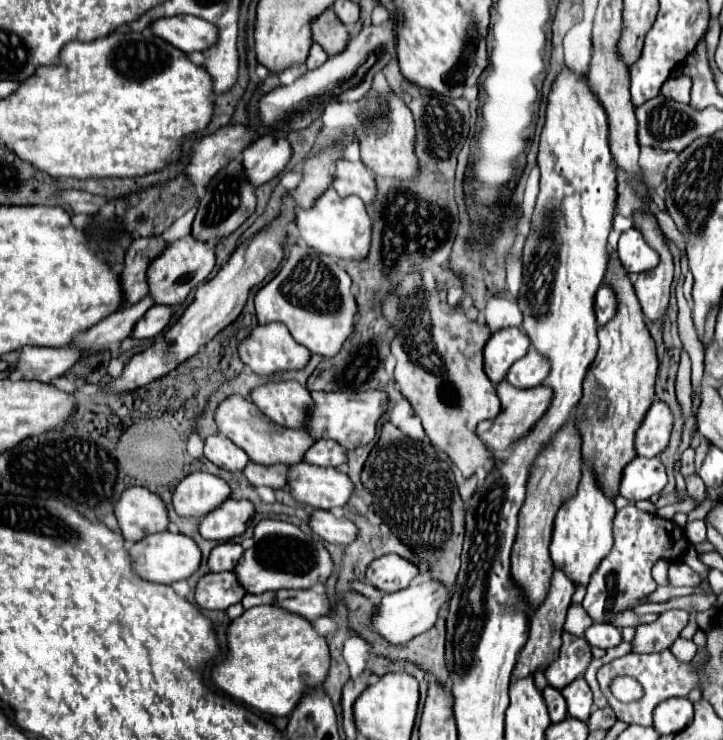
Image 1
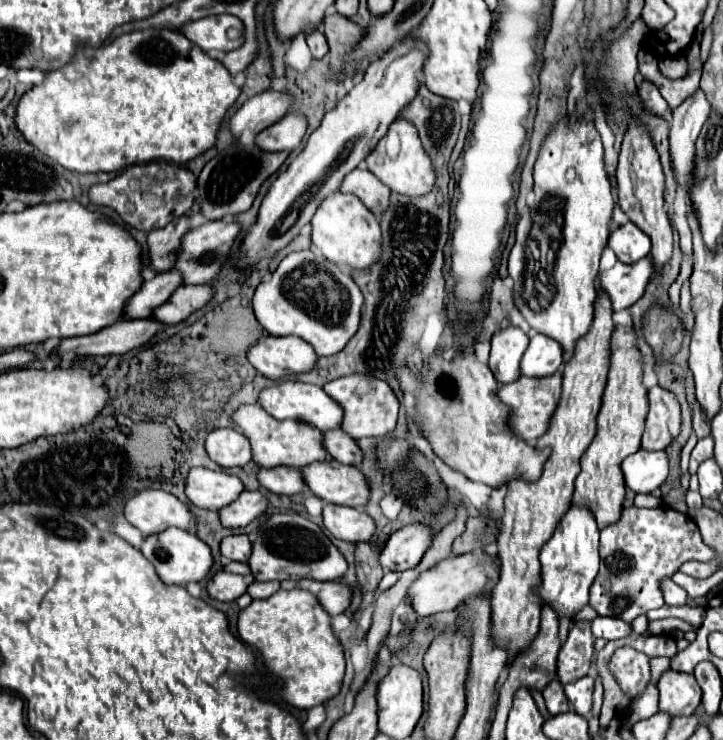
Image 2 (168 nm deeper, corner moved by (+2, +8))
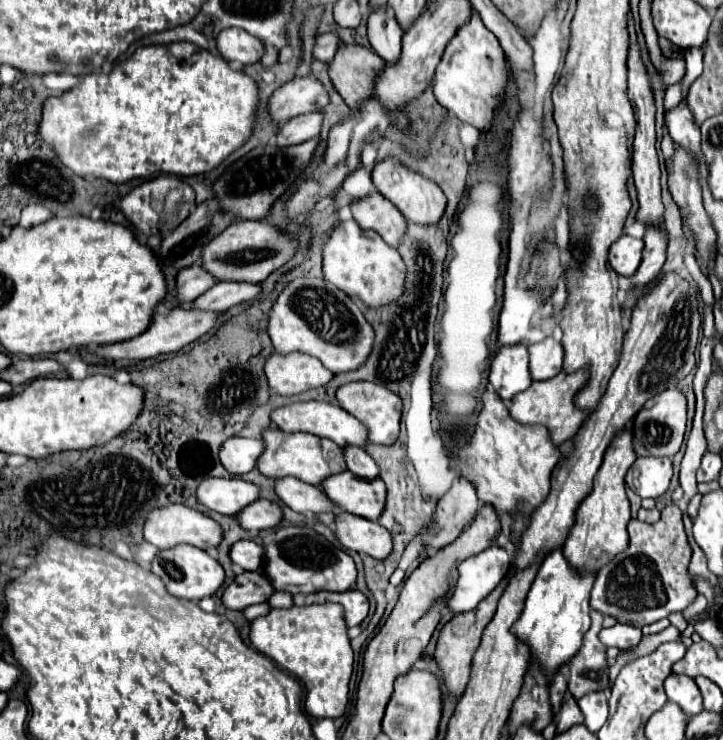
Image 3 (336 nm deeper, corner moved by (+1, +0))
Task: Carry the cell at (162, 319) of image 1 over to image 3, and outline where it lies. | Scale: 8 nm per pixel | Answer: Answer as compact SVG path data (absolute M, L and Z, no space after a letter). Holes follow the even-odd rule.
M219 282L217 286L211 286L205 294L197 296L191 304L195 310L207 310L207 312L225 312L227 308L251 302L259 294L259 284L247 284L247 282Z

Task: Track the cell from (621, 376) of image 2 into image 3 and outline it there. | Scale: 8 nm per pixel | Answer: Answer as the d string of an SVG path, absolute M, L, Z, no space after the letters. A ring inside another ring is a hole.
M631 422L621 428L621 432L615 434L613 442L609 444L603 462L595 474L593 490L583 498L575 512L575 524L569 530L569 536L565 540L565 558L573 562L573 566L593 566L593 570L599 570L613 554L619 554L629 544L627 538L627 522L629 522L629 500L625 494L625 474L635 462L635 448L633 448L633 432Z

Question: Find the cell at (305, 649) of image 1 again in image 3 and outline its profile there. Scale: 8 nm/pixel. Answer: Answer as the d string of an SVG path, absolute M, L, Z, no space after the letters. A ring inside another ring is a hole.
M311 604L311 606L291 606L291 608L271 608L265 616L251 622L249 632L251 644L265 656L269 656L279 668L291 672L305 686L305 710L313 718L337 718L343 716L349 694L349 678L353 672L353 650L347 636L347 626L343 620L343 610L339 604Z

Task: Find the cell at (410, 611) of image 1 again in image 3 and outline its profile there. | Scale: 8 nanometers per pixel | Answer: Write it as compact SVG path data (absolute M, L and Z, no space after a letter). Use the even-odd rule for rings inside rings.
M491 546L475 556L469 556L459 564L459 578L453 594L445 600L445 606L453 614L471 612L477 604L489 596L499 582L507 576L511 556L499 546Z

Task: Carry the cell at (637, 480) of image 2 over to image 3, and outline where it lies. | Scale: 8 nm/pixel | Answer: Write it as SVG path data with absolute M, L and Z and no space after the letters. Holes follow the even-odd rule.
M637 458L627 472L627 486L641 498L657 498L667 492L673 476L669 458Z

